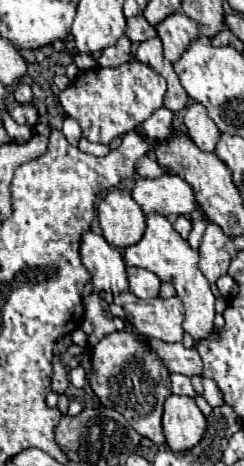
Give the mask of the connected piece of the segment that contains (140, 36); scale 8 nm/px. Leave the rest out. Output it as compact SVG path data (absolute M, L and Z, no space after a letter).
M136 16L136 18L130 18L130 20L128 20L126 36L128 36L134 44L140 44L140 42L146 42L146 40L154 38L154 36L156 36L156 30L154 30L154 26L150 26L150 24L146 22L144 16Z

